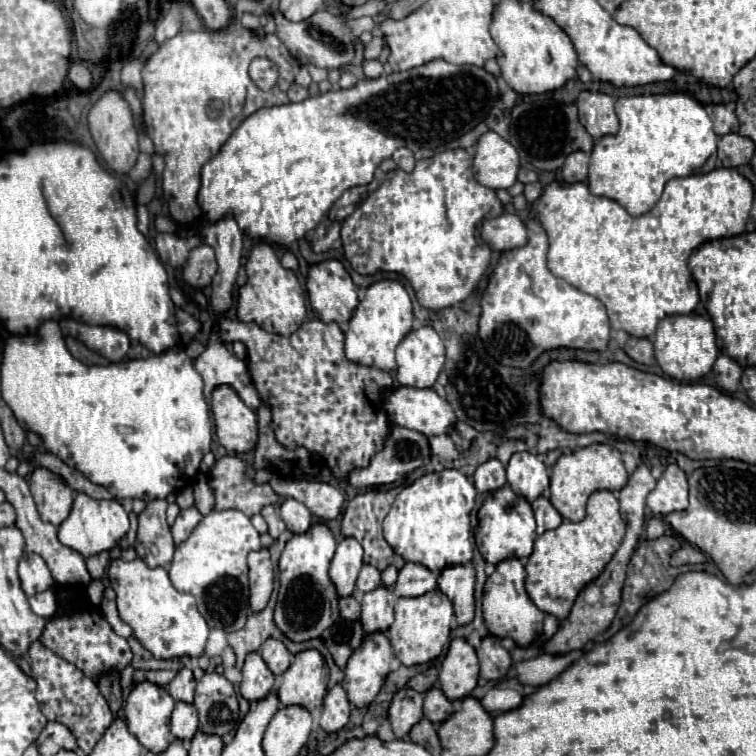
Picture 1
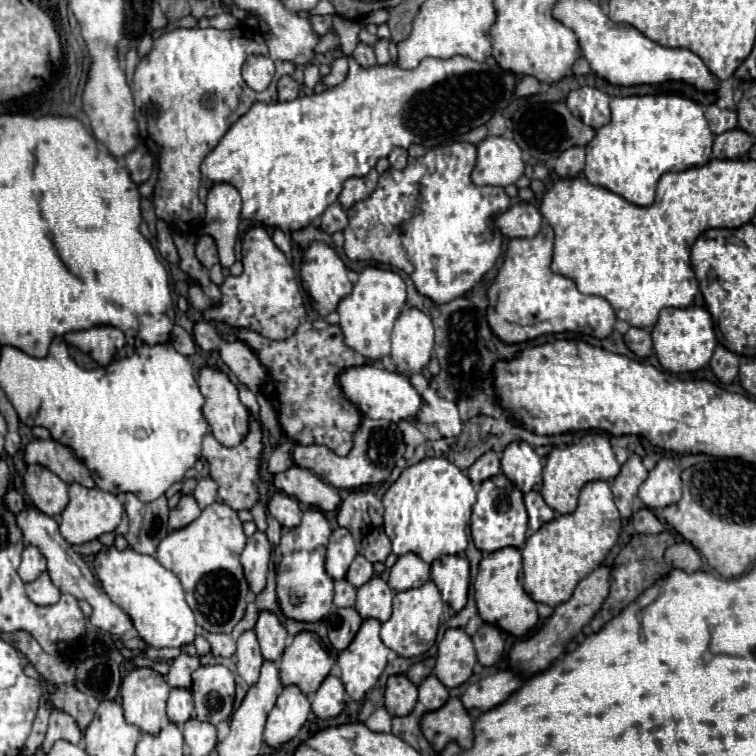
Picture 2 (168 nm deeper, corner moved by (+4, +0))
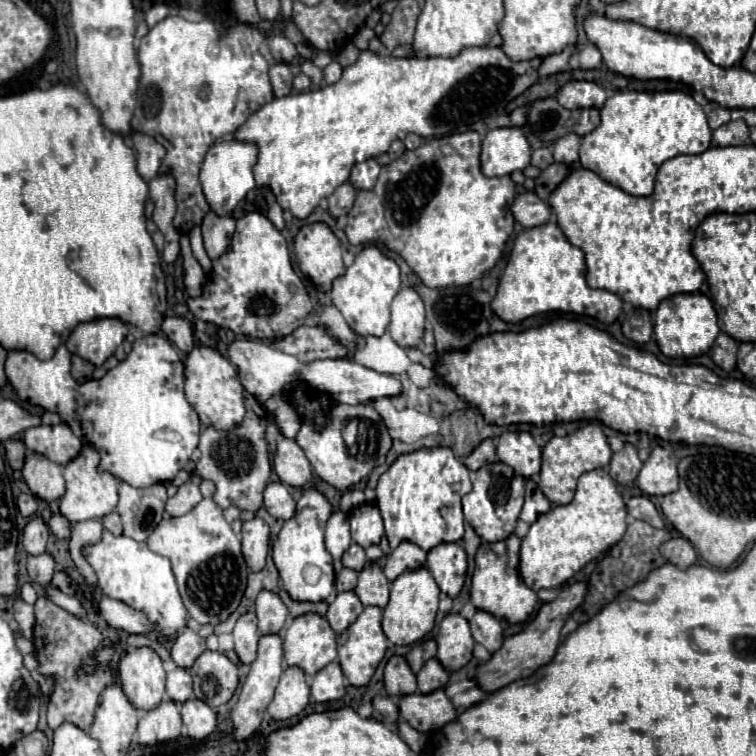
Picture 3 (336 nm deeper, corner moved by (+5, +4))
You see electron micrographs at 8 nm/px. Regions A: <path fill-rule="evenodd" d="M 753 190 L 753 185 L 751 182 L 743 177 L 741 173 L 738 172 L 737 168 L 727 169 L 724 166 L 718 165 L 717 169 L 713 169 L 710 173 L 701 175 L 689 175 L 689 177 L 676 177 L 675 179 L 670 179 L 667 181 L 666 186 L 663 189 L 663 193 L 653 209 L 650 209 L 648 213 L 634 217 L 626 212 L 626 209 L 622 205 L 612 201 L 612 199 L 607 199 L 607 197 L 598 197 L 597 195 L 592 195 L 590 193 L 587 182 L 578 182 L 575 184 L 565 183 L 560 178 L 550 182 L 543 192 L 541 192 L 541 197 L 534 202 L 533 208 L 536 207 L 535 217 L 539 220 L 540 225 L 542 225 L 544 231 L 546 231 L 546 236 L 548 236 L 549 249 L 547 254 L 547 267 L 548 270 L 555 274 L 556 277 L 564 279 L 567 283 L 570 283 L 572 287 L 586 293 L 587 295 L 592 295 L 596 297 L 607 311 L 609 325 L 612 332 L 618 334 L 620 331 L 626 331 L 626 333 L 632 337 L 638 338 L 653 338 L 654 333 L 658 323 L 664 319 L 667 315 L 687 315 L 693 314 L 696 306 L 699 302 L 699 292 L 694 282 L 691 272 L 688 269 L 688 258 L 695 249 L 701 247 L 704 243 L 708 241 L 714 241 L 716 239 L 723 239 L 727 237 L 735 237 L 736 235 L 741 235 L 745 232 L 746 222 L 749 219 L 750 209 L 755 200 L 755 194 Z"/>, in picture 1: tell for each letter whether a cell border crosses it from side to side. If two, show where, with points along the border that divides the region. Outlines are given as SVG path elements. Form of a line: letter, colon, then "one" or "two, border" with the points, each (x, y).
A: one

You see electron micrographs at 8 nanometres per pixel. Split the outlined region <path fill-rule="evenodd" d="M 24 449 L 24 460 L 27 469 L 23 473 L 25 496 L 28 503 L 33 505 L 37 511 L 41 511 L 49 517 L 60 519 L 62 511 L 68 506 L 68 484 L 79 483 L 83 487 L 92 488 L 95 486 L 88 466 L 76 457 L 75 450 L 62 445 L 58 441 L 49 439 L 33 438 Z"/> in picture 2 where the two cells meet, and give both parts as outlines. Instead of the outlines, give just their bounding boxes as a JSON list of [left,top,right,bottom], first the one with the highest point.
[[24,438,95,487],[23,465,68,519]]

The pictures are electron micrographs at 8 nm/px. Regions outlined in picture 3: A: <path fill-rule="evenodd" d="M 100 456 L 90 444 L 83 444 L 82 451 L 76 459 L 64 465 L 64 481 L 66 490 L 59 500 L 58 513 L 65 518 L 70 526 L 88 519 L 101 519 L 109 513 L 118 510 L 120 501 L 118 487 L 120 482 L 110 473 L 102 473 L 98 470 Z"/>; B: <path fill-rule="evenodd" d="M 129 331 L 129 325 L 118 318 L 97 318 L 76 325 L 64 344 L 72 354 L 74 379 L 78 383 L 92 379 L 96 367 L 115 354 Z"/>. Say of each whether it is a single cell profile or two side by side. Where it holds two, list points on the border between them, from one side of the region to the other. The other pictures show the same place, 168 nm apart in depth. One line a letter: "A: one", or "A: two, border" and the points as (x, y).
A: one
B: two, border (72, 354), (76, 353), (82, 356), (95, 368)

